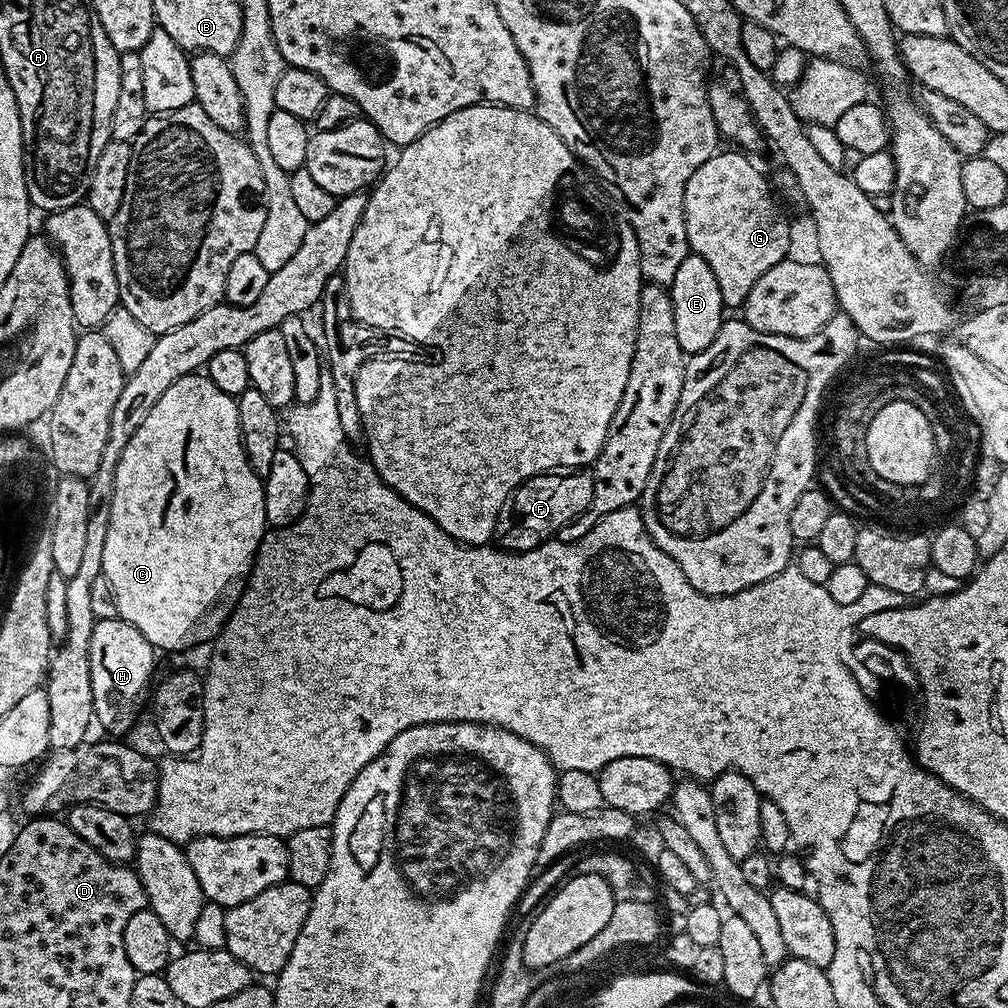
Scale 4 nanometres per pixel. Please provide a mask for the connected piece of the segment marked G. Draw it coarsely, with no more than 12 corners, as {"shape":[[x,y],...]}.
{"shape":[[743,151],[690,174],[688,247],[723,307],[789,255],[792,228]]}

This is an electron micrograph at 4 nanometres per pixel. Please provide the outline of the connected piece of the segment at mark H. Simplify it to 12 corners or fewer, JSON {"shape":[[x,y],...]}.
{"shape":[[122,619],[90,638],[94,720],[120,738],[149,695],[157,649]]}

